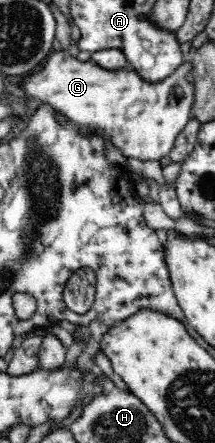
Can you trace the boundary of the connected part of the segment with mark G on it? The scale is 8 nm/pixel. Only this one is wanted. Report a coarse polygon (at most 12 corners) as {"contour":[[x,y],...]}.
{"contour":[[61,49],[19,86],[126,159],[190,121],[191,64],[157,84]]}

